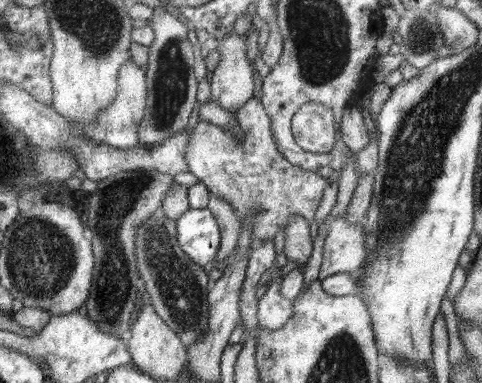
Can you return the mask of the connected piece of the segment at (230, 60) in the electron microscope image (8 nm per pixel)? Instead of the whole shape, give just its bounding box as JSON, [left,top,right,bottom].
[211,32,255,111]

